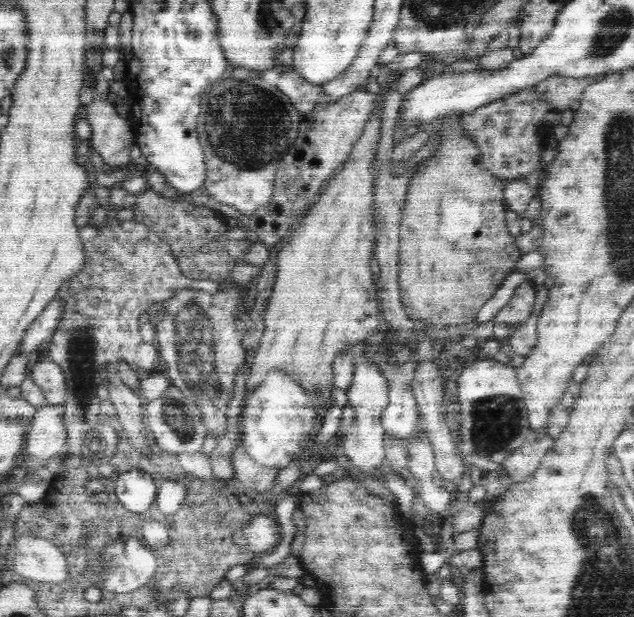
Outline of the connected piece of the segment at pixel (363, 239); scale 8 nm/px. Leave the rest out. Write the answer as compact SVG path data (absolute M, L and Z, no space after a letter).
M374 109L369 123L366 125L362 136L358 138L358 141L354 143L354 147L346 159L345 164L342 168L334 175L327 183L324 192L318 198L318 201L309 209L308 213L301 219L299 224L295 225L295 228L290 233L290 235L318 235L318 237L291 237L290 241L282 247L282 249L277 253L277 269L278 273L276 275L276 280L274 282L273 290L271 292L271 297L265 311L265 328L259 343L259 347L255 352L255 358L253 359L253 364L246 373L250 375L246 379L246 389L248 393L254 393L266 379L266 373L274 371L274 369L280 369L280 371L286 371L296 383L305 390L308 397L310 397L313 403L318 403L318 407L332 407L335 405L335 399L332 399L332 393L330 389L334 387L334 372L332 372L332 363L334 359L338 357L338 353L346 351L346 349L351 349L357 343L369 341L375 338L375 334L380 331L381 328L385 327L382 317L380 315L380 304L377 297L378 286L375 285L374 278L372 278L372 271L370 267L370 258L374 255L375 251L375 237L376 232L375 227L375 212L374 209L374 184L373 177L375 176L375 165L373 161L375 160L375 153L378 147L378 141L381 137L381 110Z

